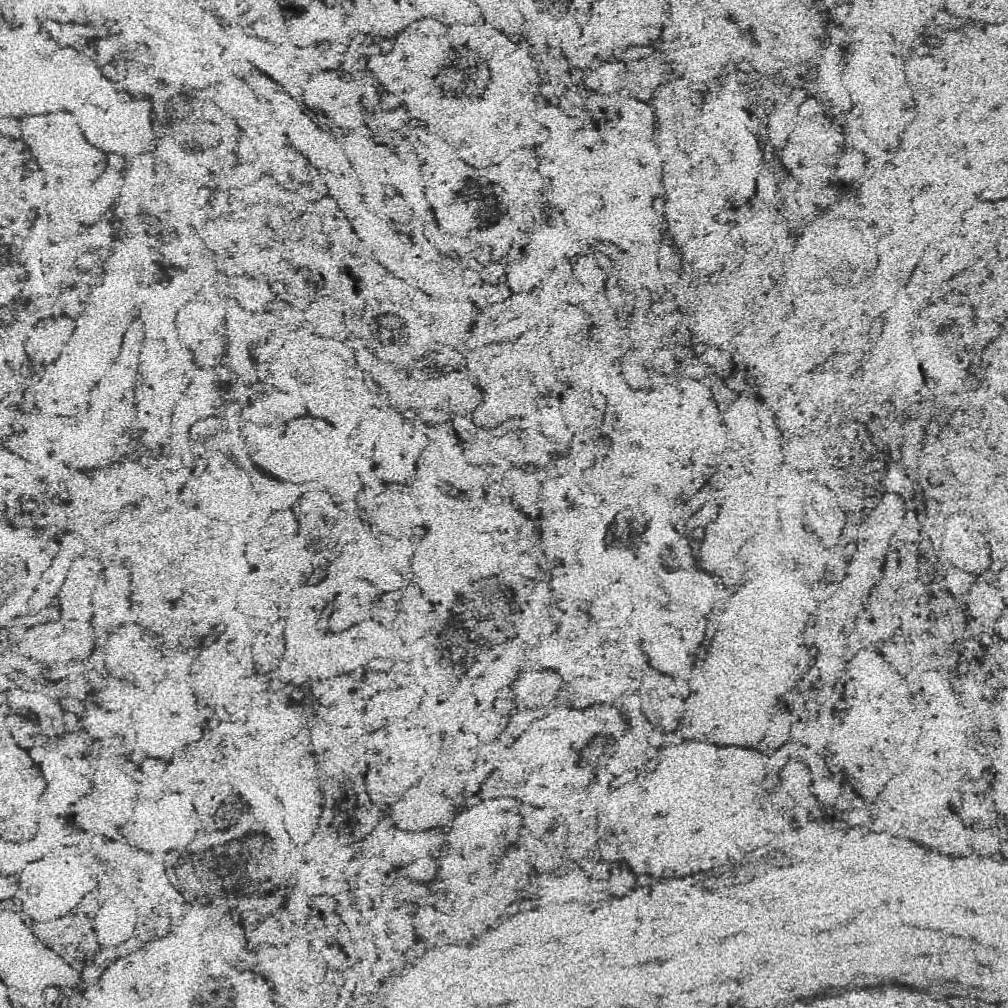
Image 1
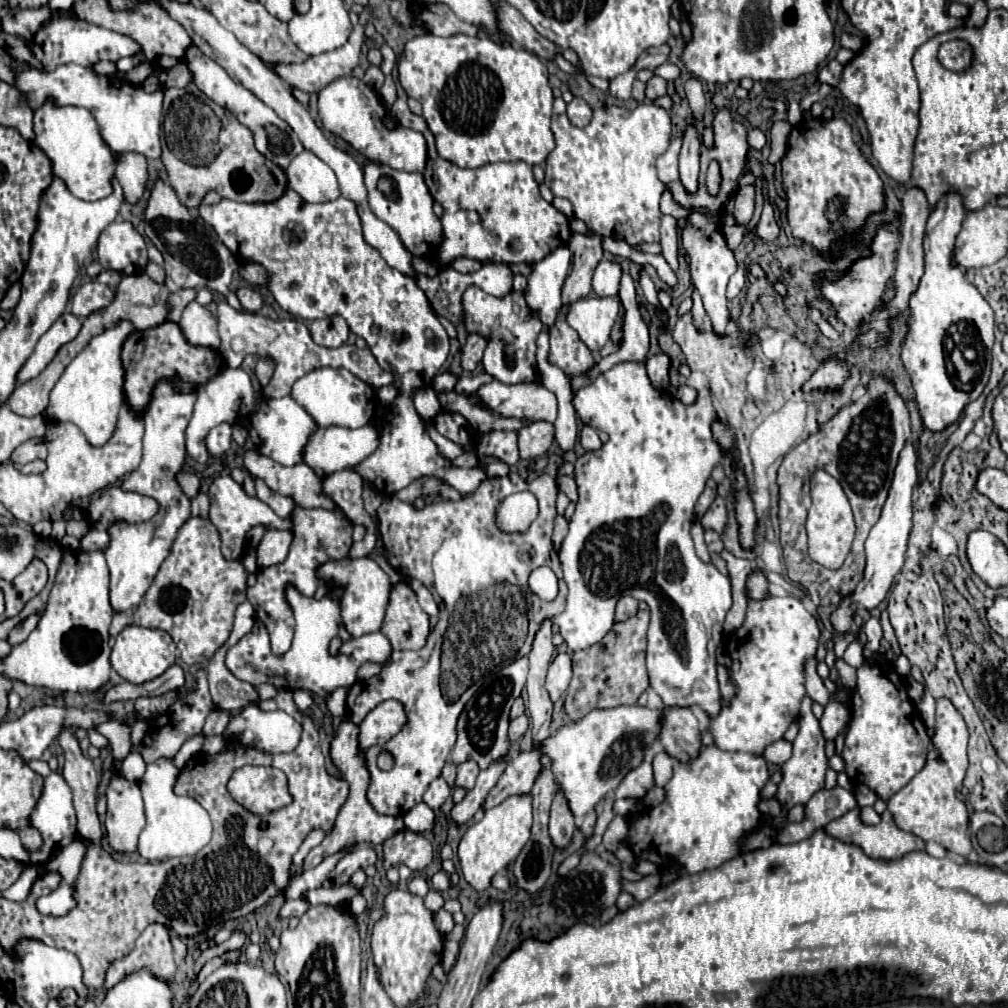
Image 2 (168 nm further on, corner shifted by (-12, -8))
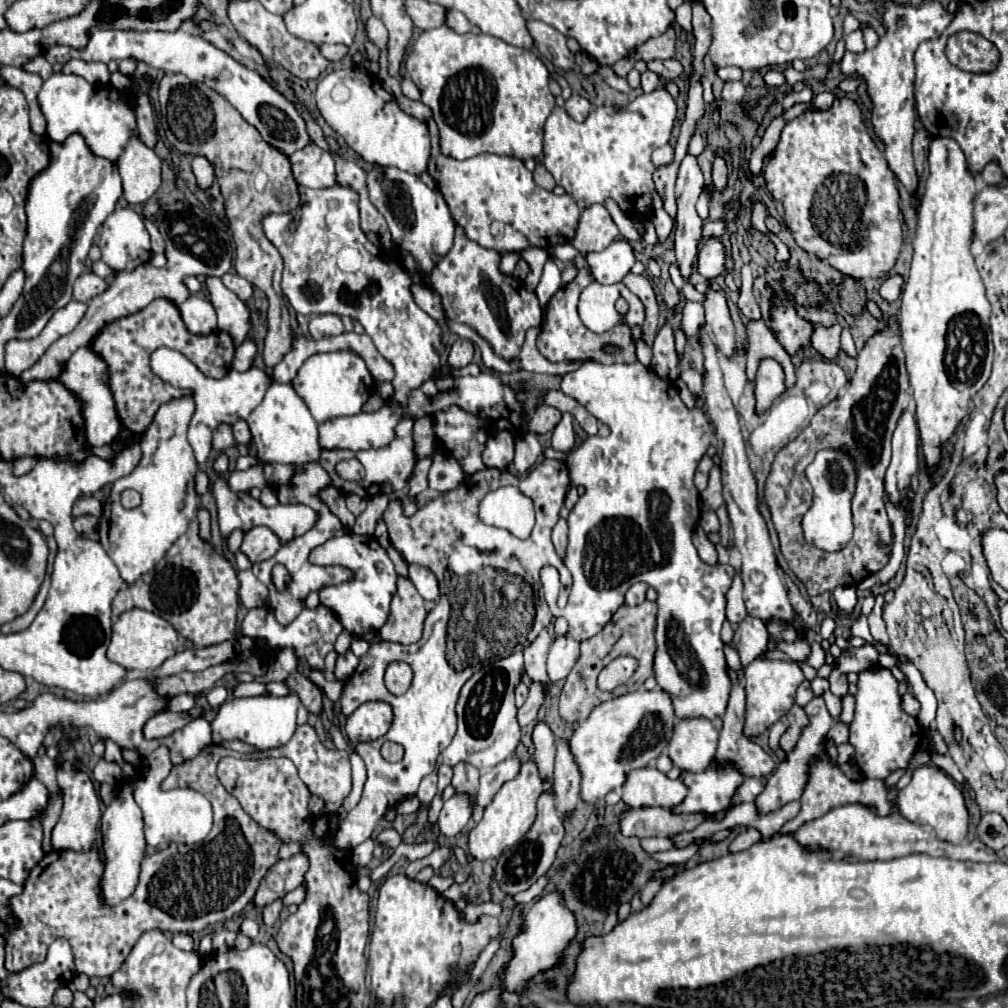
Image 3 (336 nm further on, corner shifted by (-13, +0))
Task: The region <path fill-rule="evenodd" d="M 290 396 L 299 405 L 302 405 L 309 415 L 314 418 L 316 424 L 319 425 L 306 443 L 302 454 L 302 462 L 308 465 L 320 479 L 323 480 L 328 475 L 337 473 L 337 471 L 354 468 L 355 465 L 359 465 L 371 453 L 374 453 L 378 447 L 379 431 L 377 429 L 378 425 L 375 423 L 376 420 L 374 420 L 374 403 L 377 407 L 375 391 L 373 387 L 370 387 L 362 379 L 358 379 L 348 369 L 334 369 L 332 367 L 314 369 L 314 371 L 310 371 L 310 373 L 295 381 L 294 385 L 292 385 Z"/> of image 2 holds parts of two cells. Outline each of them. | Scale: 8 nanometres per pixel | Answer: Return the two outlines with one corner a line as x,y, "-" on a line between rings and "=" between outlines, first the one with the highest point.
332,367
314,369
295,381
290,396
308,411
319,427
334,425
347,427
347,429
358,429
358,427
373,424
376,421
374,420
374,403
377,407
377,401
373,387
362,379
358,379
348,369
=
376,423
358,427
358,429
347,429
347,427
319,427
310,435
302,454
302,462
308,465
314,474
320,479
324,479
332,473
362,463
379,445
378,425

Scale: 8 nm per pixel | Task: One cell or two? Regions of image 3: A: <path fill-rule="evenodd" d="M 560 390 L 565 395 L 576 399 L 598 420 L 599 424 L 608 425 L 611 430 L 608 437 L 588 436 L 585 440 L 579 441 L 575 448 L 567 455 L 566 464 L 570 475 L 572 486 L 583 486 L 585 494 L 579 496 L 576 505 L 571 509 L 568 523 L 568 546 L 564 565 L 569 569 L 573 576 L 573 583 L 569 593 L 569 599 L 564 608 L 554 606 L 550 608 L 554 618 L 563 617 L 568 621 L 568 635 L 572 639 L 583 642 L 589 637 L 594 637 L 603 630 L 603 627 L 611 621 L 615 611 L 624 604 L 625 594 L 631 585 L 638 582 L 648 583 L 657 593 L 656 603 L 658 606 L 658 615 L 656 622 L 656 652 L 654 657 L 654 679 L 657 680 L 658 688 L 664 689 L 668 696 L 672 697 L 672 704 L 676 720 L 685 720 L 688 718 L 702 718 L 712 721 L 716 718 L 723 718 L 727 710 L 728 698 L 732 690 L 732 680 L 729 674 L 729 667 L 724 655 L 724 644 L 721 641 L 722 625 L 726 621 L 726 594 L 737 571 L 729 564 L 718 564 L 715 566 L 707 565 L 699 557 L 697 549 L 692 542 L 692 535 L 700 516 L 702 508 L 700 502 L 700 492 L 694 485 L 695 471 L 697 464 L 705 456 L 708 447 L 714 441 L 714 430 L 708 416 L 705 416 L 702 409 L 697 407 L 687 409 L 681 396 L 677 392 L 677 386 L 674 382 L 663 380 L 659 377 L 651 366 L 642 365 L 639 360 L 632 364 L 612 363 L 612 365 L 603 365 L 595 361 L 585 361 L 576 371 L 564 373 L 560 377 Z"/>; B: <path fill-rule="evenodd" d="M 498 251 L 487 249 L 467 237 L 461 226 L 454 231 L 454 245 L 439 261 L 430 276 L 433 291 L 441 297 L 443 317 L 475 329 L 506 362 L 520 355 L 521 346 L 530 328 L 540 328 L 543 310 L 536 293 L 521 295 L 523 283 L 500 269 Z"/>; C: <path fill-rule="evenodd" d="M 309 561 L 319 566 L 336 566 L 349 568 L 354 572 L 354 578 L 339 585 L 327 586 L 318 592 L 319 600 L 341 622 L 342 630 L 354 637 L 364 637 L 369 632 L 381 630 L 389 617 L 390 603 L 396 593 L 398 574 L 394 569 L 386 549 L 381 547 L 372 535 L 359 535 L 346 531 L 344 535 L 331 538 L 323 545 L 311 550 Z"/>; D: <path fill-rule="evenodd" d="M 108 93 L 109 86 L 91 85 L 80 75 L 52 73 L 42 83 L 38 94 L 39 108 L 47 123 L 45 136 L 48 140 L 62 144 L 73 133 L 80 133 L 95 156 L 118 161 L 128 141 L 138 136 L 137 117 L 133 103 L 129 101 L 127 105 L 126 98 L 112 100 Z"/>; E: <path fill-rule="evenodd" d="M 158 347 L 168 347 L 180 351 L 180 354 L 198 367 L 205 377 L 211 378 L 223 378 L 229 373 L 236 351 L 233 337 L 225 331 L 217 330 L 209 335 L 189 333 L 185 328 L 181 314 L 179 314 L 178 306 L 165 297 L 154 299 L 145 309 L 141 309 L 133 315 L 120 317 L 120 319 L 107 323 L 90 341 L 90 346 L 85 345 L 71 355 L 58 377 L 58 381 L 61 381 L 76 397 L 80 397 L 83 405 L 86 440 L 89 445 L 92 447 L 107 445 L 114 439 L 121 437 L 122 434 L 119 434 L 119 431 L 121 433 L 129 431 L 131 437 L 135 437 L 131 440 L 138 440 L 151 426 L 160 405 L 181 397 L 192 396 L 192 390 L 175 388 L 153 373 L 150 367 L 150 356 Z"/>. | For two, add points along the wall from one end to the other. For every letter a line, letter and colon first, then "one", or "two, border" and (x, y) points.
A: one
B: one
C: one
D: one
E: two, border (90, 346), (106, 364), (108, 389), (112, 395), (116, 416), (123, 430)

